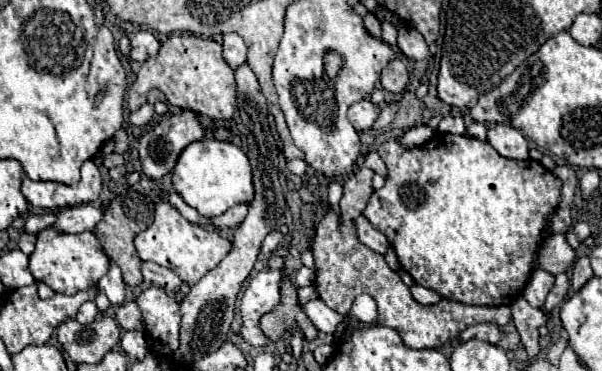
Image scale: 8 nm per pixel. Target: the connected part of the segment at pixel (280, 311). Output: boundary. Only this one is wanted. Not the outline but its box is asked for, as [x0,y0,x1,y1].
[261,279,318,341]

